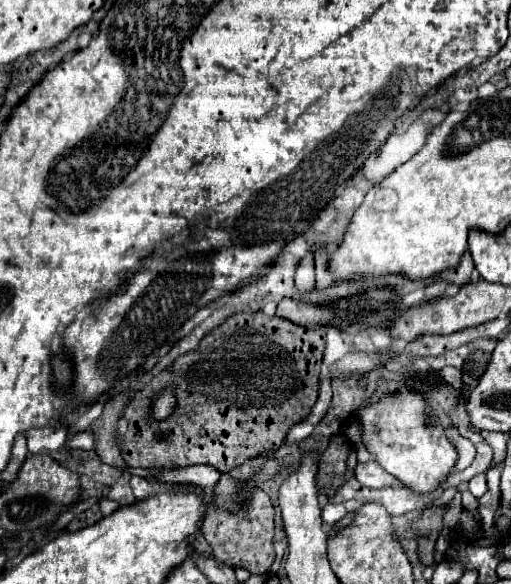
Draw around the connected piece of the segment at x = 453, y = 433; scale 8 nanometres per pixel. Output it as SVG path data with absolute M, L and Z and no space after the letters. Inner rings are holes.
M448 427L448 429L446 429L446 435L448 435L448 439L452 441L452 445L454 445L456 451L458 451L458 463L456 463L458 471L466 469L466 467L474 461L474 455L476 455L474 445L472 445L468 439L462 439L462 437L458 435L456 427Z

